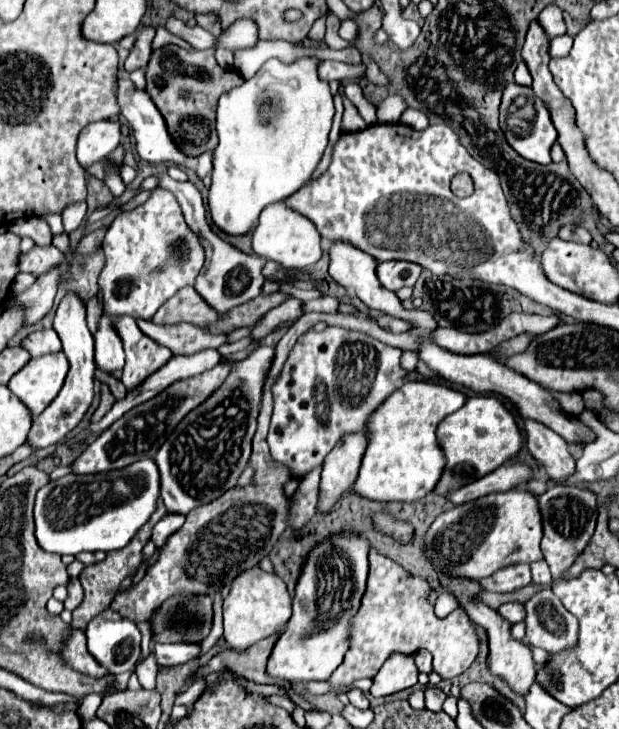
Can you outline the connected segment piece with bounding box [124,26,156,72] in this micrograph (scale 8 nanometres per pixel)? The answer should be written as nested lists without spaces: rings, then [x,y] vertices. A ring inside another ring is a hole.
[[[140,26],[140,32],[138,32],[138,38],[136,38],[136,44],[134,48],[130,50],[130,56],[126,58],[126,72],[132,72],[136,68],[146,68],[148,60],[150,60],[150,44],[152,44],[152,38],[154,38],[156,30],[154,28],[146,28],[146,26]]]

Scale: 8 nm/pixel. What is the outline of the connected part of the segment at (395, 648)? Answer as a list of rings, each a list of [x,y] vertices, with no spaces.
[[[370,548],[368,588],[362,598],[362,606],[352,620],[350,650],[332,674],[330,682],[334,686],[348,686],[360,678],[374,678],[390,654],[410,656],[420,648],[434,656],[434,672],[442,678],[454,678],[466,672],[480,650],[474,624],[462,608],[456,608],[446,618],[436,618],[428,596],[430,588],[426,580],[408,574],[400,564]]]

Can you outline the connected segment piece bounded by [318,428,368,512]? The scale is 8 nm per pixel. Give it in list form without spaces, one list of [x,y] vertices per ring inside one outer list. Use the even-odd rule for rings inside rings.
[[[366,428],[356,434],[346,434],[346,438],[340,440],[324,460],[318,496],[318,508],[322,512],[328,512],[340,500],[340,496],[356,482],[366,444],[368,444]]]

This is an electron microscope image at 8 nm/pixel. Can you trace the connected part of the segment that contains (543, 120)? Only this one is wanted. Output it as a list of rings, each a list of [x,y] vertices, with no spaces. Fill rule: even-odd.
[[[508,84],[502,96],[502,106],[500,106],[500,128],[506,134],[508,144],[522,156],[528,158],[530,162],[548,166],[552,164],[550,158],[550,148],[554,146],[558,134],[556,128],[550,120],[550,114],[546,110],[546,106],[534,96],[534,92],[526,86],[518,86],[518,84]]]

